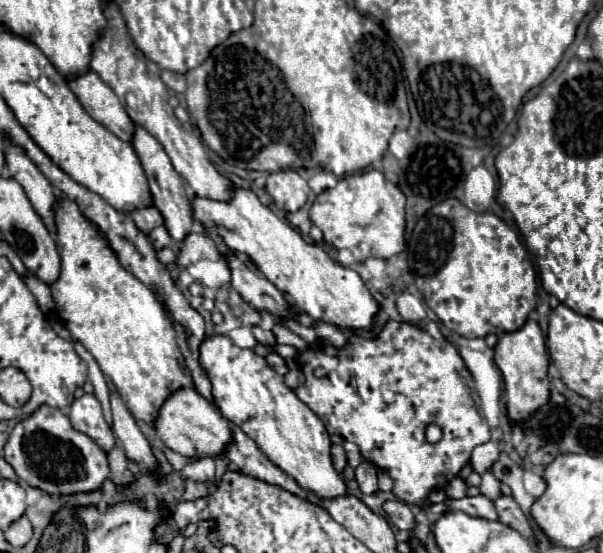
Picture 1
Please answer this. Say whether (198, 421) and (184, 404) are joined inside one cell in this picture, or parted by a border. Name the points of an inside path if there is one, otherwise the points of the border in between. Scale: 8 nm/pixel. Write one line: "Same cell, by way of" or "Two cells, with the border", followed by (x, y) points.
Same cell, by way of (191, 412)

